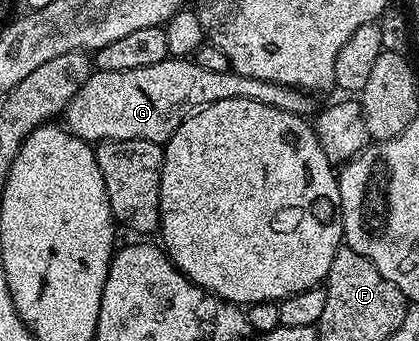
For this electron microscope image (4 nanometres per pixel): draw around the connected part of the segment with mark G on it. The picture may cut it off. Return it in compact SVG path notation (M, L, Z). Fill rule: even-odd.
M168 57L157 65L145 65L145 69L92 70L66 107L65 126L92 145L105 139L144 139L163 145L189 116L210 103L230 99L261 101L304 117L316 110L314 98L297 87L245 77L232 70L217 73L201 69L187 57Z

